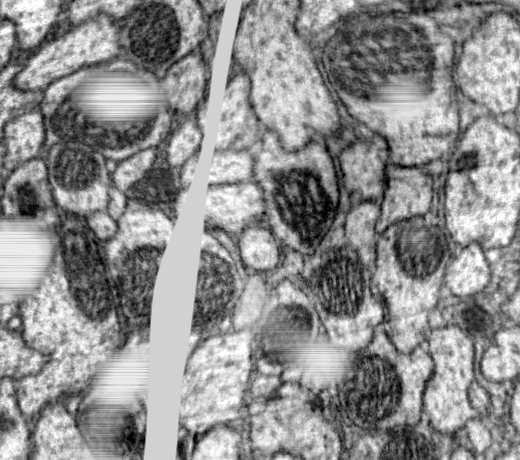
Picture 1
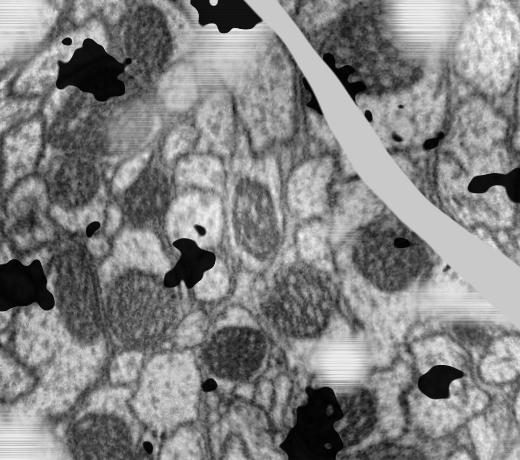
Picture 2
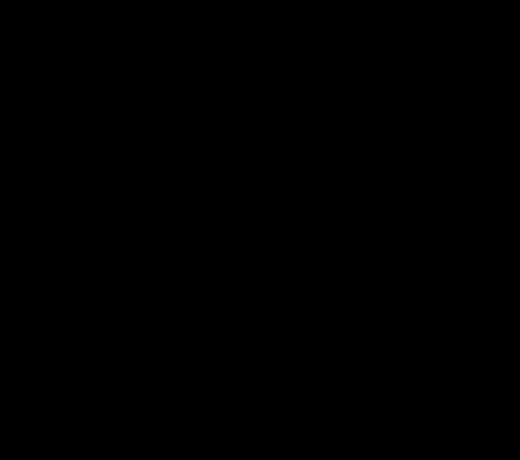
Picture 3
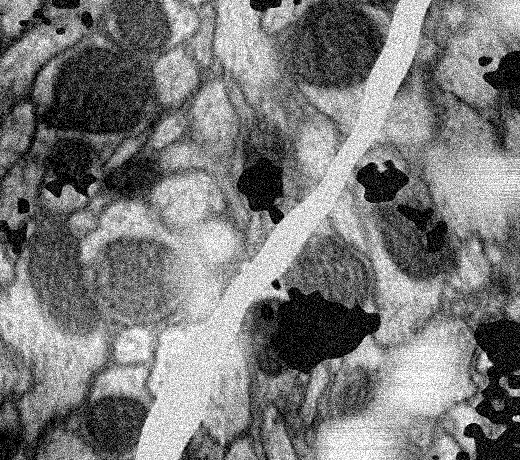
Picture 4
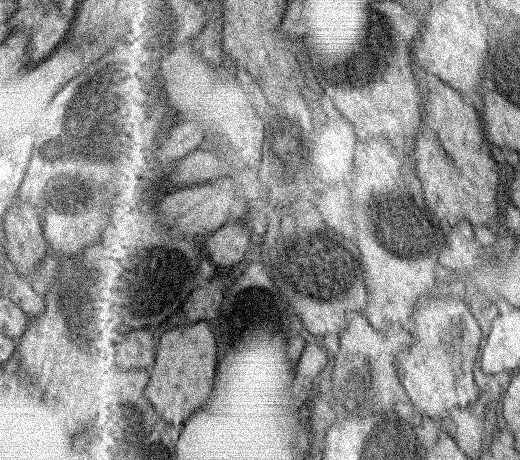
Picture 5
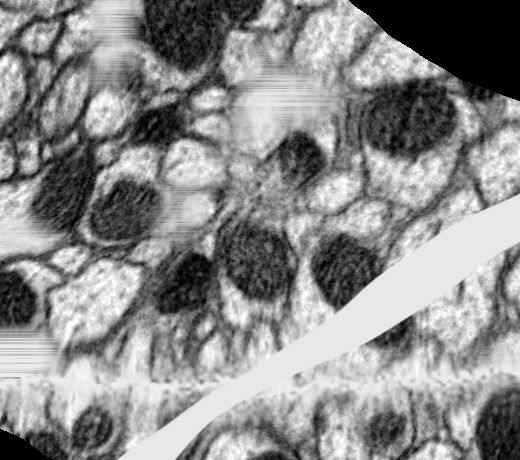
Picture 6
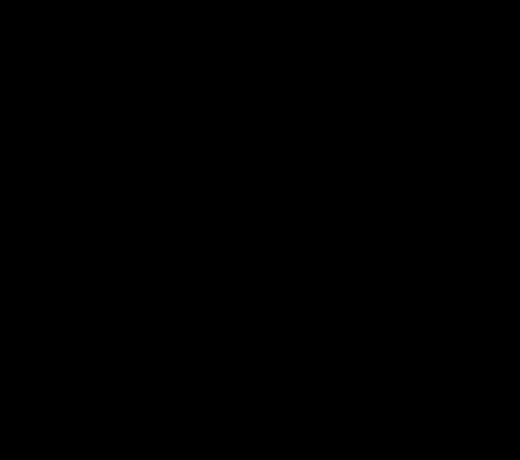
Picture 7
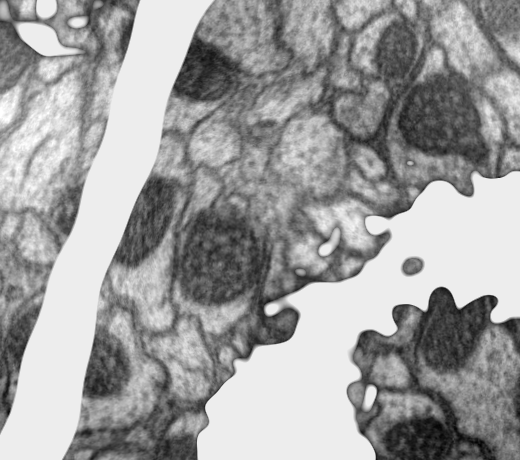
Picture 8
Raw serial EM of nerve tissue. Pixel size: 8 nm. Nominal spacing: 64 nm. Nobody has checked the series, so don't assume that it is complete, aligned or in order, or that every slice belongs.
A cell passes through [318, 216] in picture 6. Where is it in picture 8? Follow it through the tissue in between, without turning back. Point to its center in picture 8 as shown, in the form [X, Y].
[205, 188]

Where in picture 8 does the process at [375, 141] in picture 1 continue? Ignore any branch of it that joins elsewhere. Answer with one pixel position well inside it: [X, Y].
[213, 144]

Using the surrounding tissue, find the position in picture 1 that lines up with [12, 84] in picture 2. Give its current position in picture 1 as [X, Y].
[5, 85]

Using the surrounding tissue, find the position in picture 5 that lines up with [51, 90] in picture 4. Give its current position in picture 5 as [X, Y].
[61, 115]

